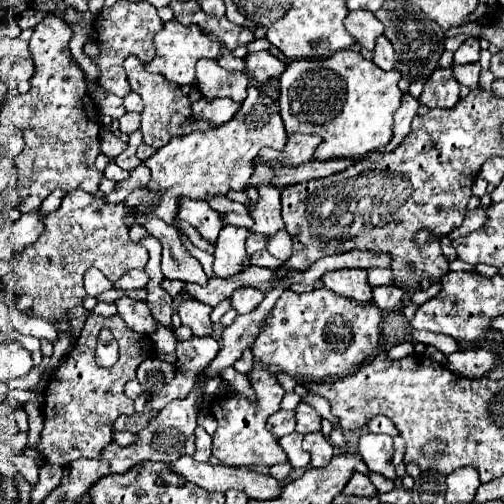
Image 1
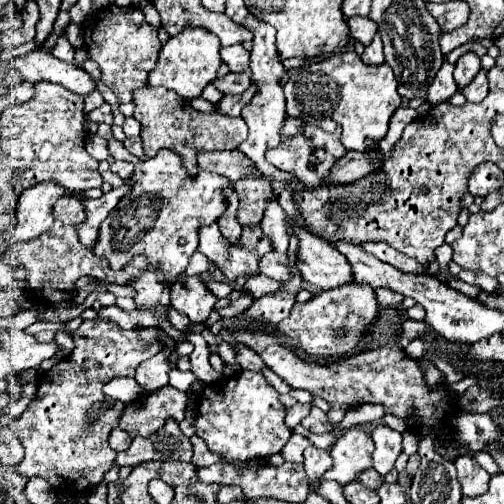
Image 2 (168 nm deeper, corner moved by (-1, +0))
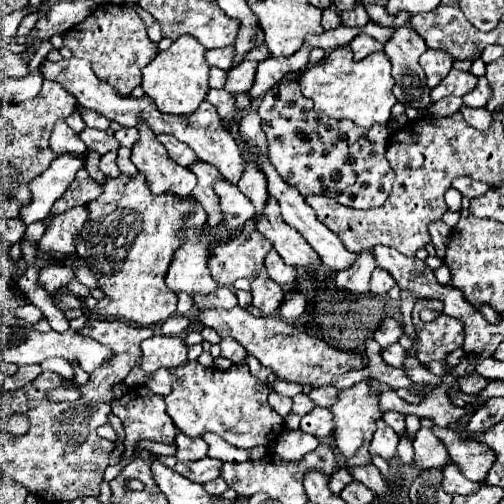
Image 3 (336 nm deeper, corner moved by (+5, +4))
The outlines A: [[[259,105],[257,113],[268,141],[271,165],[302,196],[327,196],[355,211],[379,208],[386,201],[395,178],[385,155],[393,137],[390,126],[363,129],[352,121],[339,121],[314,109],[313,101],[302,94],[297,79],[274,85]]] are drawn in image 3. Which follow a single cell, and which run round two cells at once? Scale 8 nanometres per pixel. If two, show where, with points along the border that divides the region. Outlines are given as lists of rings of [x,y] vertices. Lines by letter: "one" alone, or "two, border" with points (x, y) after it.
A: one

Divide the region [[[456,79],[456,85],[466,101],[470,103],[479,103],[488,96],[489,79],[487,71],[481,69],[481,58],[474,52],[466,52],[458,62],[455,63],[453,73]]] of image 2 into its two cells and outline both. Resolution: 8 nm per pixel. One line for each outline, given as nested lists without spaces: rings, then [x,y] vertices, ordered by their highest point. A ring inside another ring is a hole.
[[[466,52],[458,62],[455,63],[454,79],[456,79],[456,85],[458,89],[464,89],[473,78],[476,73],[481,70],[481,58],[479,58],[474,52]]]
[[[481,69],[476,73],[475,78],[471,80],[464,89],[460,90],[462,94],[466,97],[466,101],[470,103],[479,103],[488,96],[489,92],[489,79],[487,71]]]

